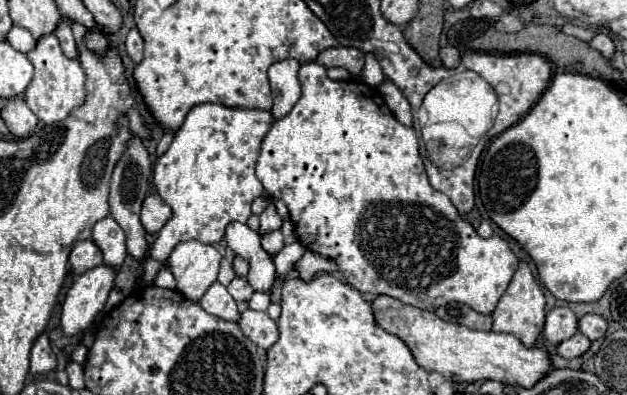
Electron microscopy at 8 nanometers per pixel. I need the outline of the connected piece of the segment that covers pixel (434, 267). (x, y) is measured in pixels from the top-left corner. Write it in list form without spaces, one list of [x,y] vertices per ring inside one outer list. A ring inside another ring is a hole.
[[[307,62],[299,68],[299,82],[303,88],[299,102],[293,106],[293,110],[285,118],[273,122],[271,130],[267,132],[267,136],[261,144],[261,156],[257,160],[257,178],[261,180],[261,184],[265,186],[265,190],[273,198],[281,196],[281,200],[289,208],[289,216],[291,216],[291,222],[295,226],[295,234],[297,234],[299,242],[307,250],[335,260],[335,264],[339,266],[339,272],[359,292],[387,294],[387,296],[393,296],[405,304],[417,306],[421,310],[435,310],[443,304],[459,302],[459,304],[471,306],[473,310],[477,310],[481,314],[491,314],[495,310],[499,298],[505,294],[509,282],[517,270],[517,264],[519,264],[519,260],[513,254],[513,250],[509,248],[507,240],[503,240],[501,236],[481,238],[475,232],[475,228],[459,216],[459,212],[455,210],[451,200],[443,192],[437,192],[435,188],[431,188],[423,160],[419,156],[419,142],[417,142],[415,130],[407,128],[395,120],[395,116],[391,114],[389,106],[385,104],[385,100],[377,88],[371,88],[369,84],[357,82],[357,80],[331,80],[327,76],[327,70],[317,62]]]

